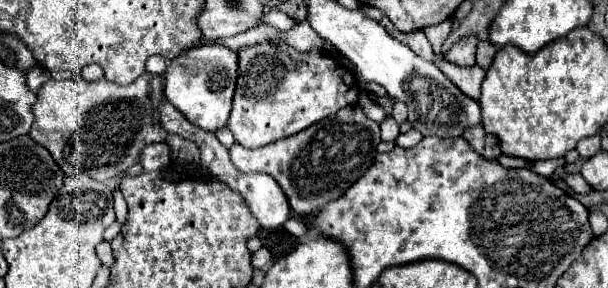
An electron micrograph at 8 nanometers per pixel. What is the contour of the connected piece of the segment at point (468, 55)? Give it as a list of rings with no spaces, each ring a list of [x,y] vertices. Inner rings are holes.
[[[473,35],[463,37],[451,47],[451,51],[447,53],[447,59],[461,67],[471,67],[475,65],[475,49],[477,49],[477,37]]]

